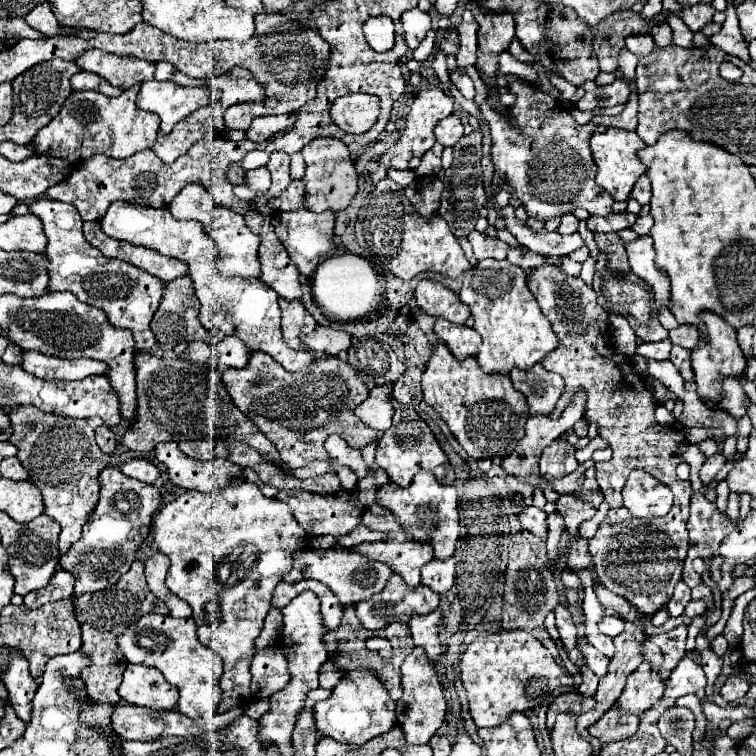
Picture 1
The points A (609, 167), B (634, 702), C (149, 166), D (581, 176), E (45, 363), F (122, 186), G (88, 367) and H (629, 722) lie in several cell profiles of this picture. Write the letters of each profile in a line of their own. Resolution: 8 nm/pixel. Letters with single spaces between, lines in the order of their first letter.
A
B
C F
D
E G
H

